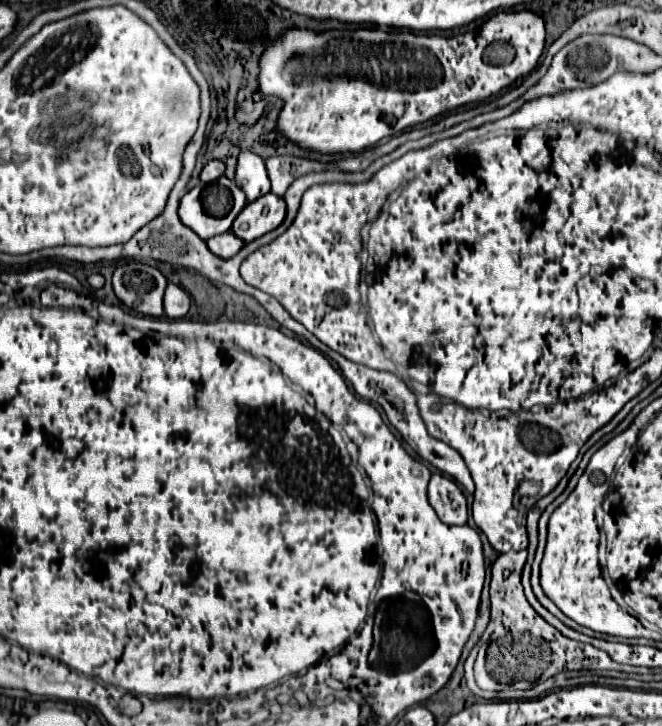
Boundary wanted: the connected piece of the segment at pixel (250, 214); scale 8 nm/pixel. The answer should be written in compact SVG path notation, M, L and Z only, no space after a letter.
M266 194L250 202L248 208L240 212L240 216L236 218L236 224L232 224L232 232L244 242L252 242L264 236L266 232L278 228L284 216L286 216L284 200L280 196Z

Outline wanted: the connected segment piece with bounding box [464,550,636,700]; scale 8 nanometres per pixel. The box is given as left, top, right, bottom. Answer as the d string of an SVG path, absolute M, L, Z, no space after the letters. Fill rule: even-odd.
M528 550L498 554L498 558L492 566L492 582L490 582L490 602L492 602L490 618L492 620L464 662L464 679L470 692L476 694L478 698L486 698L486 700L526 700L526 698L538 698L546 690L550 690L552 680L548 680L548 678L552 678L558 672L564 672L564 668L566 670L636 672L636 670L632 670L632 666L622 666L622 664L612 662L612 658L604 650L598 650L592 644L582 644L582 642L562 636L542 616L538 616L538 612L526 600L524 588L520 582L526 556L528 556ZM542 680L548 680L548 682L542 682ZM536 682L542 682L542 684L536 686ZM524 688L532 689L524 690Z

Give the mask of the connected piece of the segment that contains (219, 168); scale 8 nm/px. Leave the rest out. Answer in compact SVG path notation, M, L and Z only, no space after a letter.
M210 160L210 162L202 168L202 172L200 172L200 180L202 180L202 182L212 182L212 180L216 180L216 178L220 178L220 176L224 176L224 164L222 164L220 160Z

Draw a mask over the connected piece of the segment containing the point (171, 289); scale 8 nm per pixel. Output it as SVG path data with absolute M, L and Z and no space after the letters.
M168 284L164 294L164 315L167 318L182 318L190 310L190 296L176 284Z

